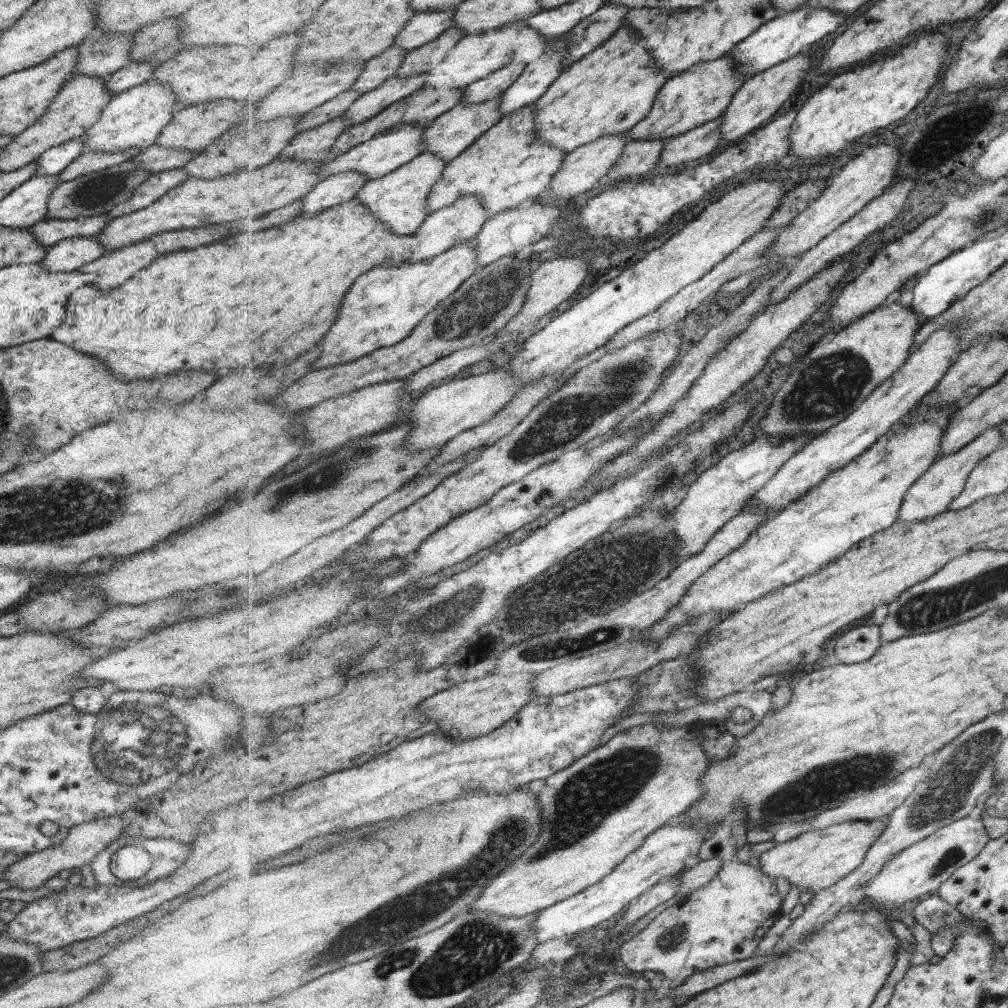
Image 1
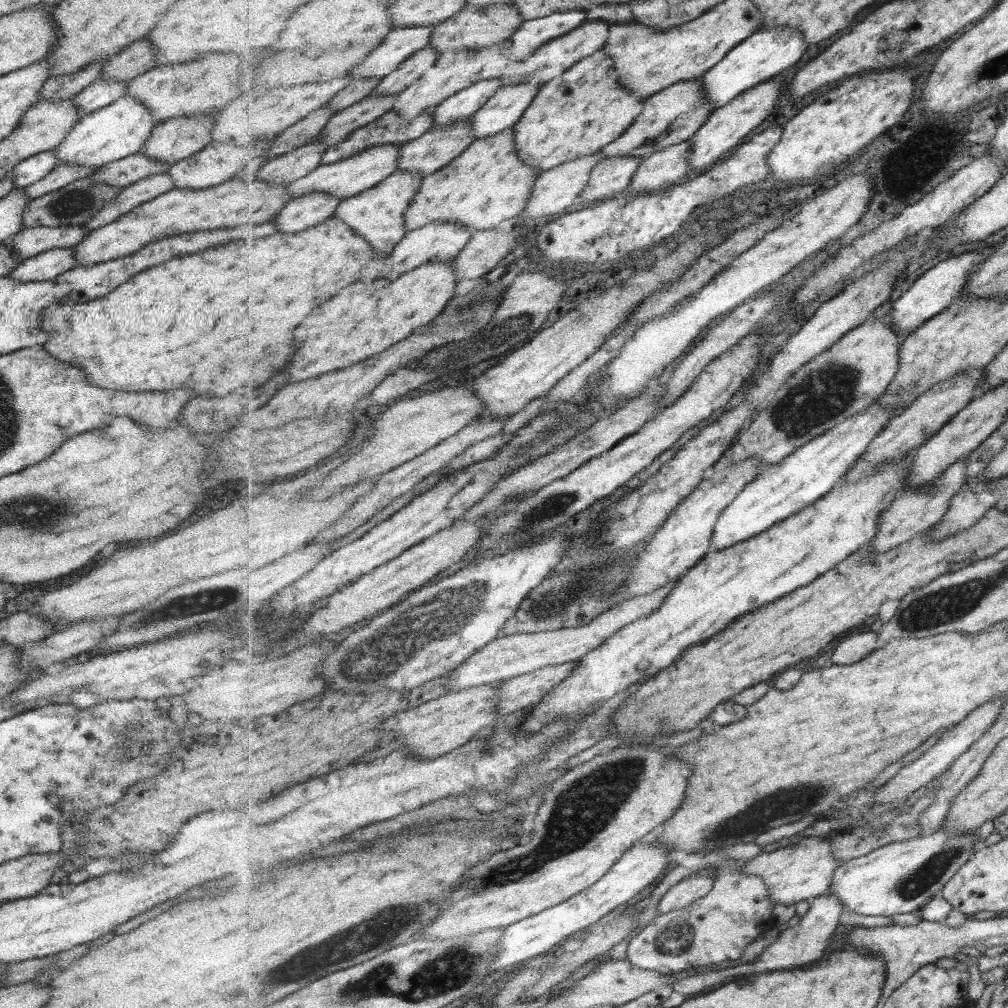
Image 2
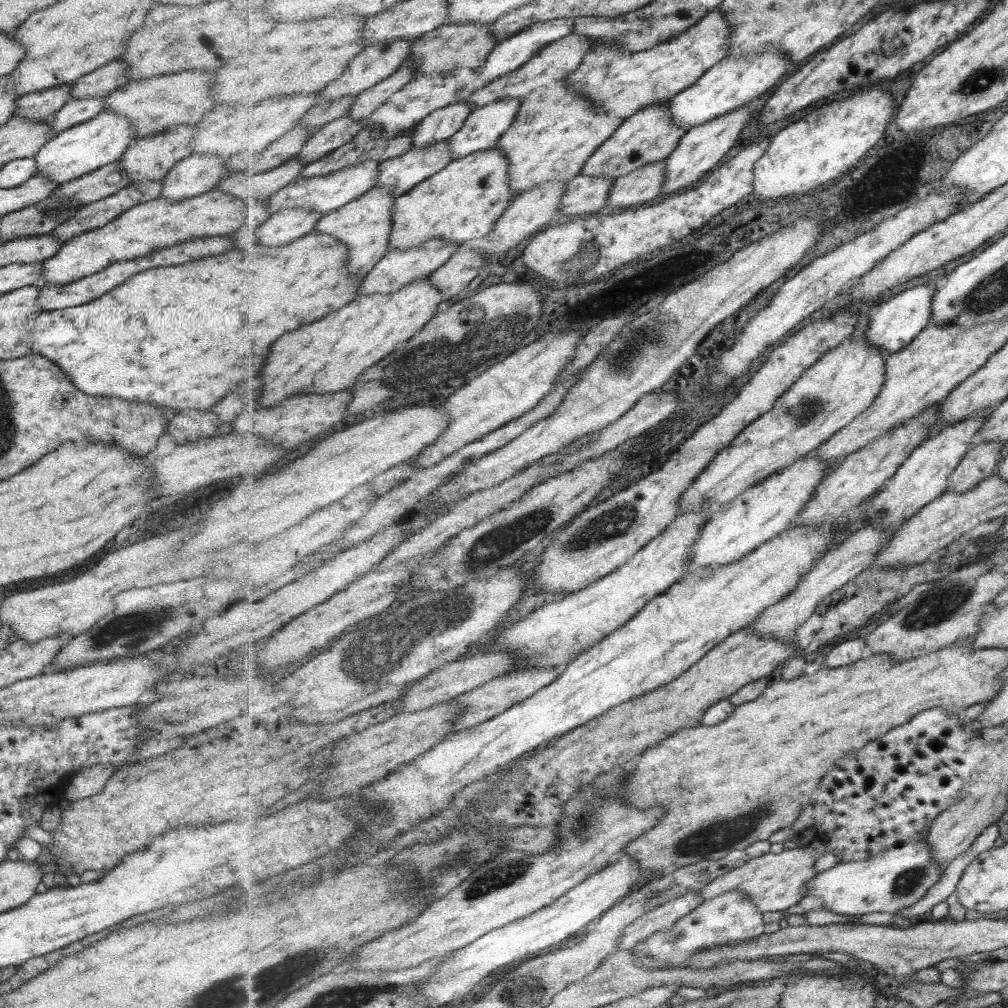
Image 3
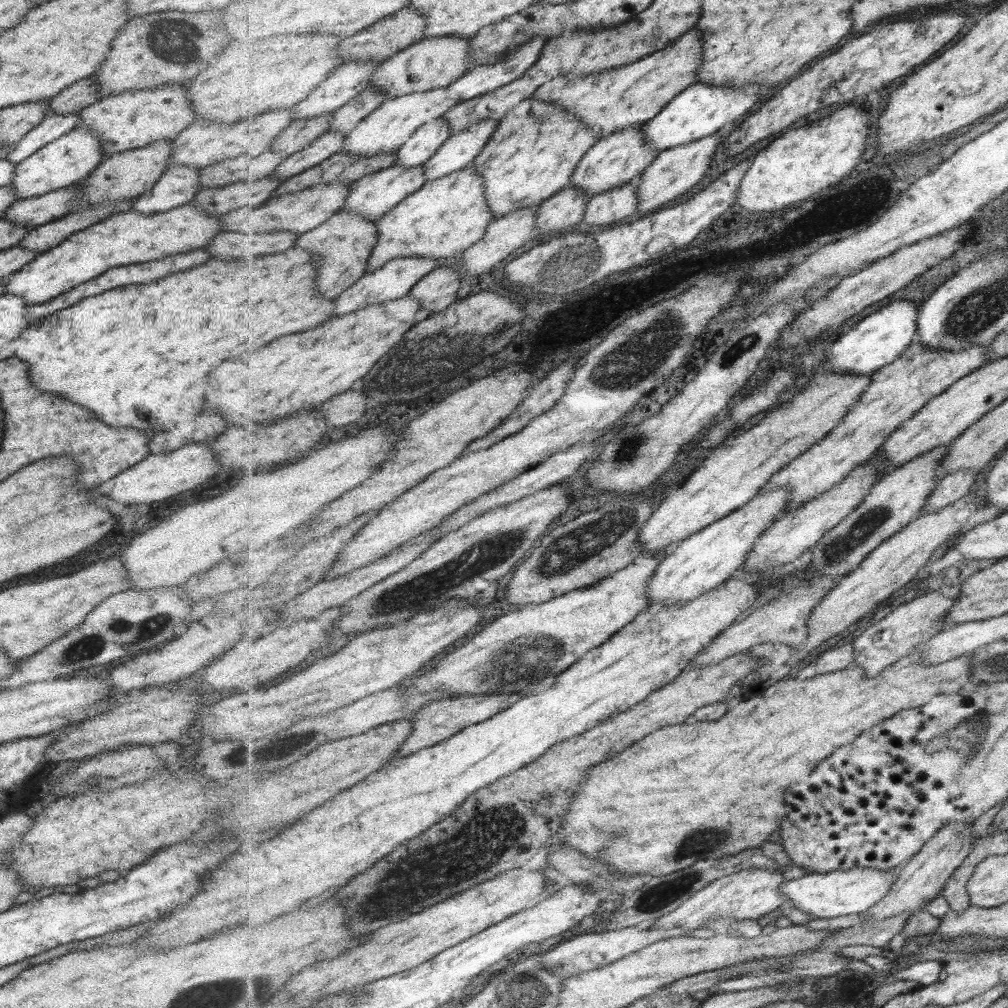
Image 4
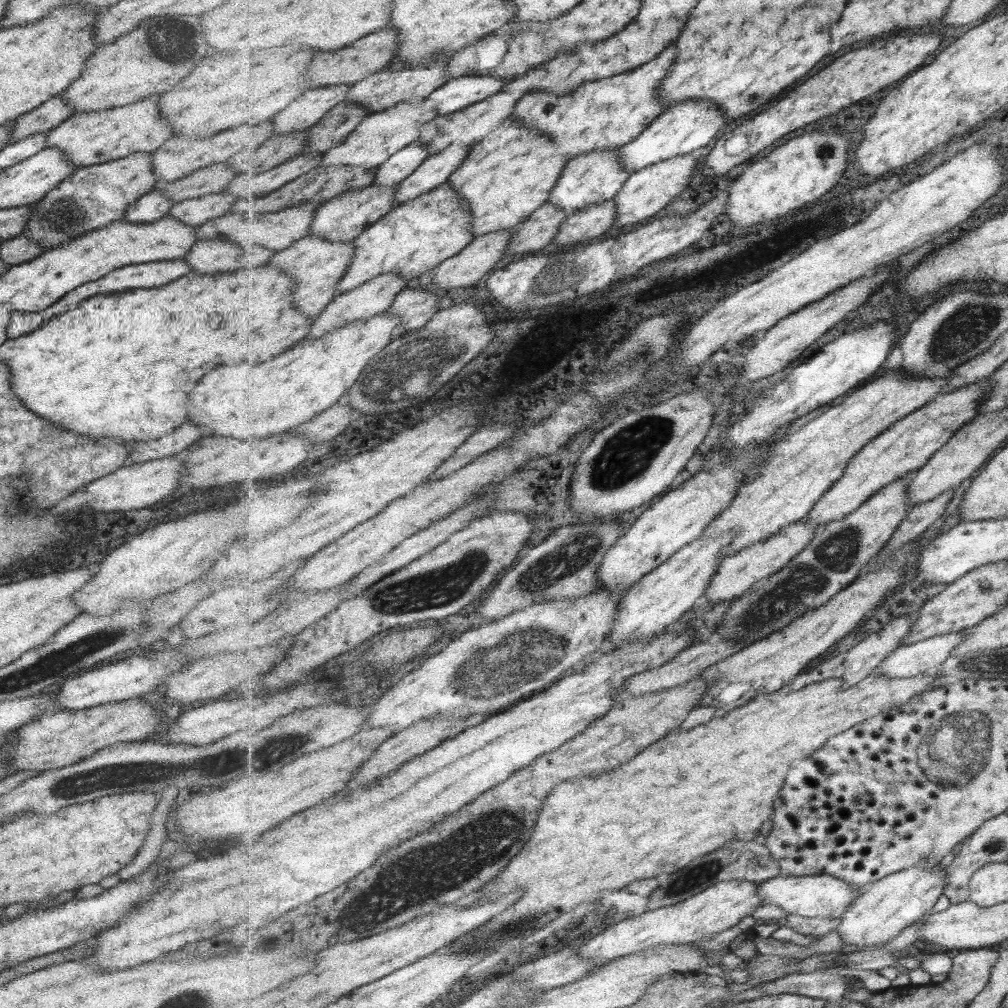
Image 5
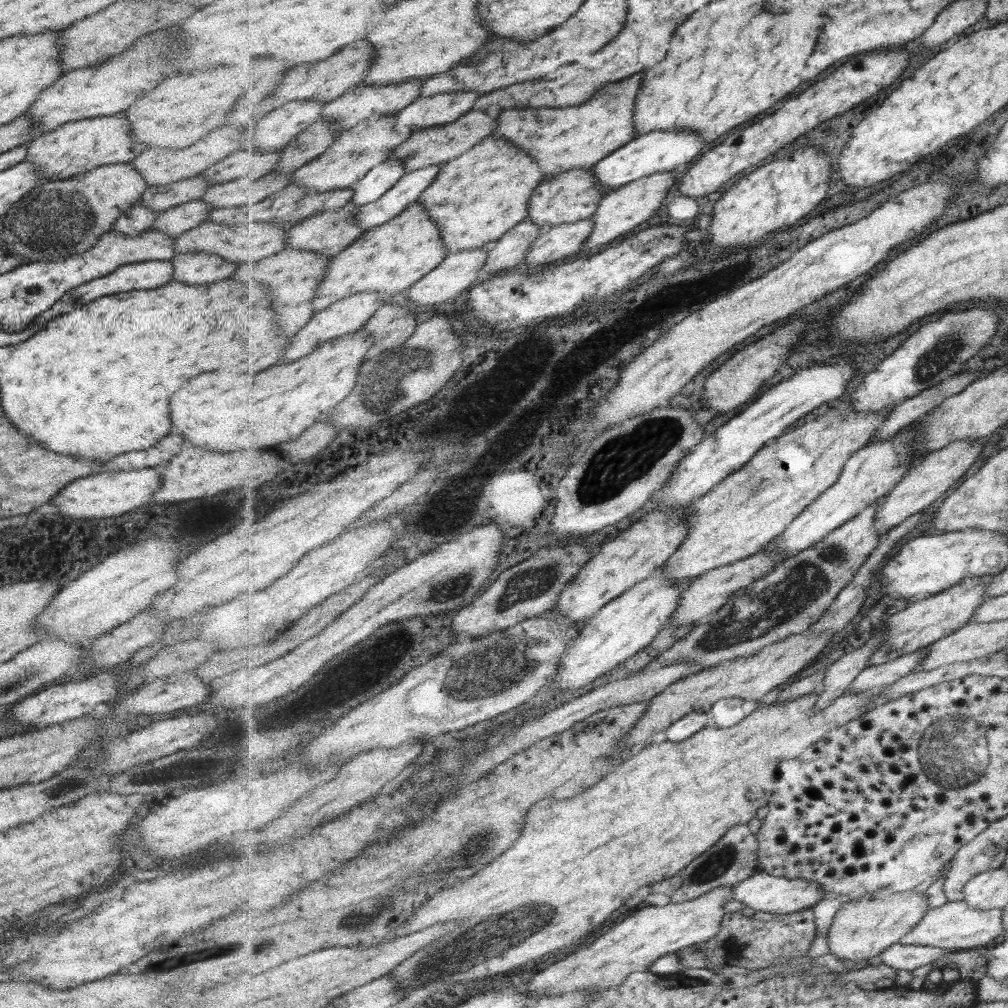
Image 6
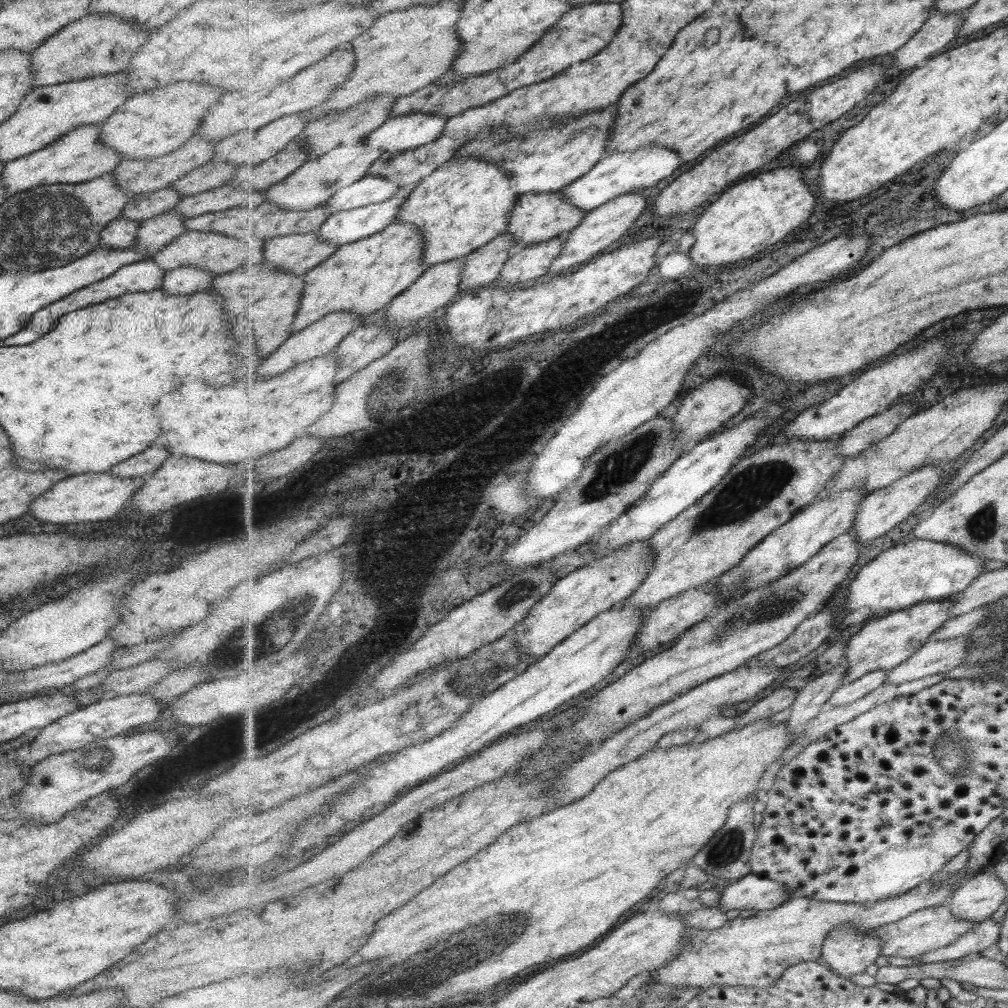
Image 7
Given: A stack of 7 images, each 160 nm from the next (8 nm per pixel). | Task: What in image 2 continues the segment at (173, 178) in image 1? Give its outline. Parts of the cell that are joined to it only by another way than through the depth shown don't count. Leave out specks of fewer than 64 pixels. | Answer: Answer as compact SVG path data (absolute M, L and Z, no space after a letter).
M157 173L146 176L124 186L120 193L105 206L101 207L89 220L82 225L87 231L105 226L116 218L127 214L135 208L164 192L174 188L173 179L165 173Z

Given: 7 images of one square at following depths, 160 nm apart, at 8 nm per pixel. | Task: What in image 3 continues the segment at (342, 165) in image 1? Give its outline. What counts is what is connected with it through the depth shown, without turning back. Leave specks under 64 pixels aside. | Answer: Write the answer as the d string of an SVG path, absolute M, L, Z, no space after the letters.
M365 161L325 176L299 177L271 196L267 200L267 207L271 215L277 213L278 210L290 208L307 209L320 212L322 216L326 215L358 200L360 196L375 188L379 178L379 165L377 161Z

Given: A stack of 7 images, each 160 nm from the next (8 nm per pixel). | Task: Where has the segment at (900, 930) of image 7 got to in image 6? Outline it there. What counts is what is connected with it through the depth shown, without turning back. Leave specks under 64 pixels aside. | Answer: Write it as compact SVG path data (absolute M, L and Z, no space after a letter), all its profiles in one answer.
M949 901L939 908L930 908L925 913L923 920L902 938L901 943L953 948L959 951L970 948L990 947L995 944L997 936L1003 938L1005 934L1003 911L1001 909L979 910L965 901Z

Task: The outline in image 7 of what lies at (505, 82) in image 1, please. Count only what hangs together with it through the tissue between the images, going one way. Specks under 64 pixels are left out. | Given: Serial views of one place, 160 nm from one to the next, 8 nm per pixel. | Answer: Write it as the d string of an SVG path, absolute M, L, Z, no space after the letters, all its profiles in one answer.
M365 175L351 186L338 190L327 200L325 206L334 212L353 210L369 206L369 204L381 204L391 200L399 186L380 176Z

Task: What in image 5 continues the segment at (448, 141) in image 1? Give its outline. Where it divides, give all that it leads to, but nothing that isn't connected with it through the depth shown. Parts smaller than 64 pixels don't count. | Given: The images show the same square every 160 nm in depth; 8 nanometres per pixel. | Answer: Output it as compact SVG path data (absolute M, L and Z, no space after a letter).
M369 185L365 188L346 190L343 194L331 198L316 210L311 233L331 242L354 241L360 234L366 232L371 225L381 220L395 208L395 198L398 185Z

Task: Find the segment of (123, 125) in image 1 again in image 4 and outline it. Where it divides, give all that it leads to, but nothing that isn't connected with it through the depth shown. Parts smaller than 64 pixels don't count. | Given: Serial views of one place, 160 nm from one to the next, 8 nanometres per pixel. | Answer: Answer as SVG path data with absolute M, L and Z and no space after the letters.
M71 130L61 137L39 147L27 158L21 159L15 167L14 177L9 186L14 190L17 200L39 196L77 183L105 157L100 149L99 139L89 130Z

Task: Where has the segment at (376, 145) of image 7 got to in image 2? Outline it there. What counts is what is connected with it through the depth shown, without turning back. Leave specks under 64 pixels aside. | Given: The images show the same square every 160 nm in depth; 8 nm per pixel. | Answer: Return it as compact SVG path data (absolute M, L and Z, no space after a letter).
M567 11L523 21L510 38L514 62L525 61L540 46L566 35L587 20L587 11Z

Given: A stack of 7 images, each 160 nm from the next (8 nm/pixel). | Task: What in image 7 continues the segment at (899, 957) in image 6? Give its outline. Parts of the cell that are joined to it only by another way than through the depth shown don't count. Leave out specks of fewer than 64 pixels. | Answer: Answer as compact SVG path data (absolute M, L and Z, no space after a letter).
M991 919L976 923L976 927L967 934L960 936L955 942L952 942L945 948L938 948L922 954L920 956L921 963L937 963L949 960L956 960L969 956L969 954L977 954L983 952L985 948L998 944L1000 939L1002 925L993 922Z

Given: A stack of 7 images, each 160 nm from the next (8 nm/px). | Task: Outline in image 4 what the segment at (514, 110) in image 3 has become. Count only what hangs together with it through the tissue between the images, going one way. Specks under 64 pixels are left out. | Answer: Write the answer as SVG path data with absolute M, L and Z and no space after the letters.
M483 121L473 132L455 134L425 164L427 181L447 176L473 164L498 127L497 121Z

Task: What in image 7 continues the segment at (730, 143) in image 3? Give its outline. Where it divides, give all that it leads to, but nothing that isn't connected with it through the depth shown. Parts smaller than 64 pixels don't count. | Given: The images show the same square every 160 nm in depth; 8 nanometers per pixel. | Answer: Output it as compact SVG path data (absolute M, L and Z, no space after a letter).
M648 190L623 193L621 197L614 198L613 201L606 202L604 206L599 206L598 209L587 213L583 222L566 235L564 248L550 266L548 276L565 272L571 266L587 263L593 257L603 254L605 248L609 248L623 234L627 234L629 228L633 228L633 224L641 218L641 214L647 208L647 195L649 195Z

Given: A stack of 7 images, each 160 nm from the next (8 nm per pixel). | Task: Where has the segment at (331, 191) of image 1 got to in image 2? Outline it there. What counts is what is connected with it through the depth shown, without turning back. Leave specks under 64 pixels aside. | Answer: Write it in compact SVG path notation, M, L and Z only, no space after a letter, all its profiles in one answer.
M310 192L299 198L292 198L275 218L278 230L302 232L334 217L342 200L333 197L331 193Z

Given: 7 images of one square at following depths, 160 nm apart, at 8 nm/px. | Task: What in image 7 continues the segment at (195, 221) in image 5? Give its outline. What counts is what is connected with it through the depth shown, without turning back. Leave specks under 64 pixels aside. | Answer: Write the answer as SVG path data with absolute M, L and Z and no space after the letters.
M167 212L141 221L133 247L146 258L159 252L168 242L186 231L186 219L179 213Z

